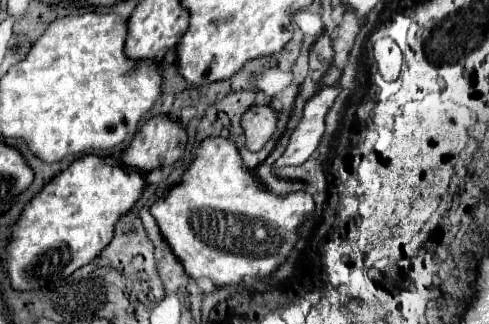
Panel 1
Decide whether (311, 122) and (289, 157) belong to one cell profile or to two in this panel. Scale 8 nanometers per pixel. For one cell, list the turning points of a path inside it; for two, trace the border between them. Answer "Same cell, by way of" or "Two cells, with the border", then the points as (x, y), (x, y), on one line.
Same cell, by way of (317, 133), (298, 156)

